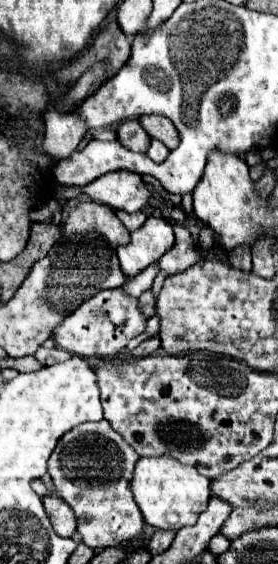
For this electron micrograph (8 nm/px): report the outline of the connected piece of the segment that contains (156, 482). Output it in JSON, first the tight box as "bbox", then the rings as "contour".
{"bbox":[132,458,210,532],"contour":[[[140,458],[136,462],[132,492],[146,524],[156,530],[174,530],[178,532],[184,526],[196,524],[200,512],[208,506],[210,500],[210,480],[202,476],[196,468],[180,464],[172,458]]]}

